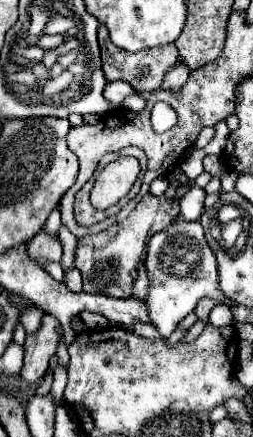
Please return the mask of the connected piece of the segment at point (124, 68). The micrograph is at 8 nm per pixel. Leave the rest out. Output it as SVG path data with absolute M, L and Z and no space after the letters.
M99 26L99 46L101 46L101 64L103 64L105 78L107 80L129 82L135 92L153 92L153 90L159 90L161 84L163 84L165 74L177 64L177 58L179 58L177 50L175 50L175 44L147 48L147 50L139 50L139 52L127 52L123 48L117 48L107 38L107 30L103 30L103 26Z

